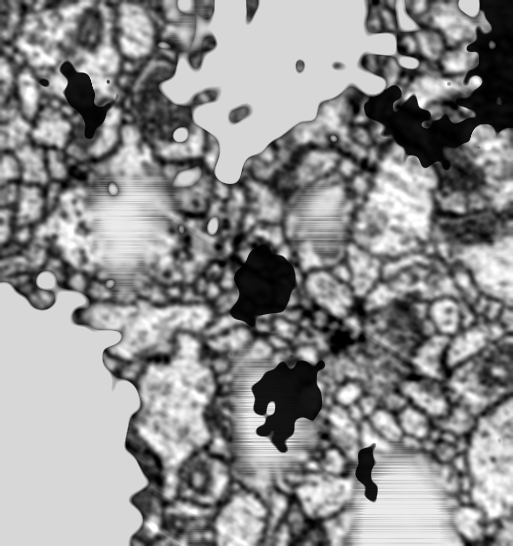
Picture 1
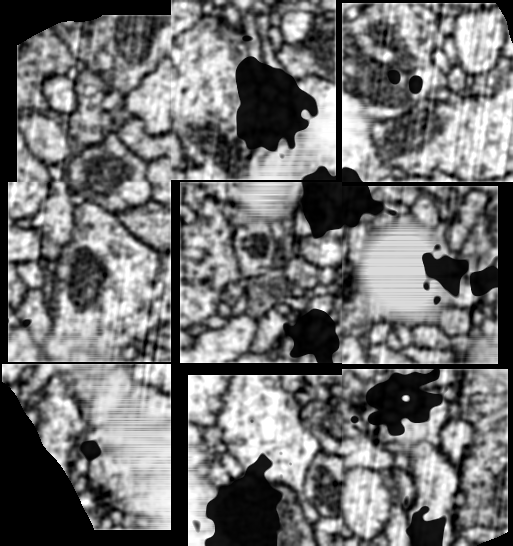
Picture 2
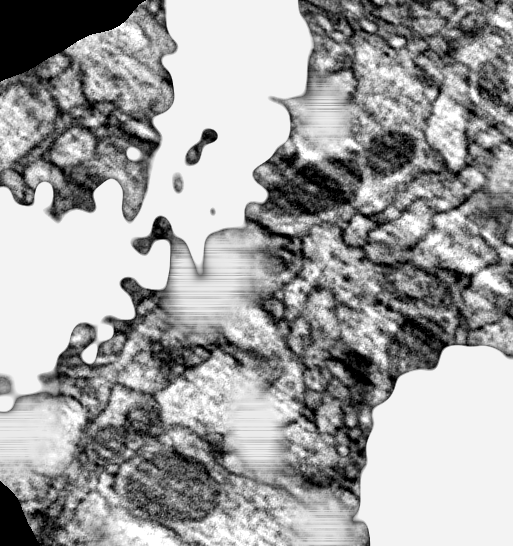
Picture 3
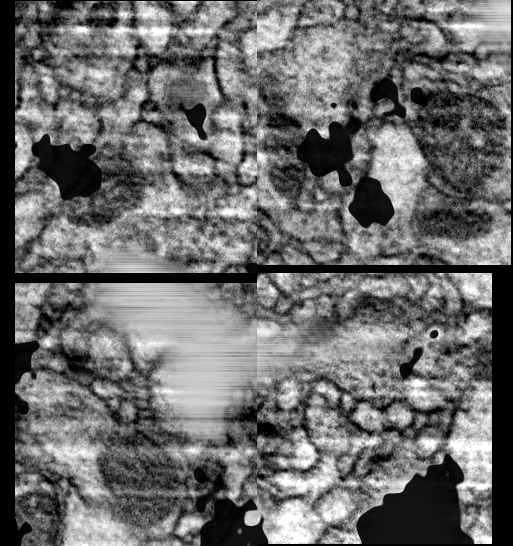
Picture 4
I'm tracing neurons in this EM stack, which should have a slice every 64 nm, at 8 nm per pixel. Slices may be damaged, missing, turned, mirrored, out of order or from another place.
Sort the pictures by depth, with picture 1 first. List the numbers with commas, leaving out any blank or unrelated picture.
1, 2, 4, 3

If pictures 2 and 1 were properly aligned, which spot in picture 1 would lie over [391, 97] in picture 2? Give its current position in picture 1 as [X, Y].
[464, 189]

